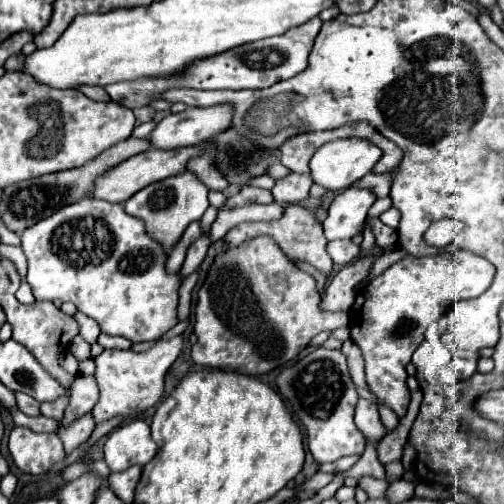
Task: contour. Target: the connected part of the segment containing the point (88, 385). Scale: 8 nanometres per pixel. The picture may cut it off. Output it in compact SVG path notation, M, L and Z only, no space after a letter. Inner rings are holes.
M78 375L70 389L70 403L64 411L64 417L58 421L58 425L70 425L78 417L90 413L96 401L98 401L98 385L94 377Z

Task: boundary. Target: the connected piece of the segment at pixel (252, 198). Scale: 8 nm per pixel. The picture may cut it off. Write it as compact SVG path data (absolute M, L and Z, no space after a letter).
M252 185L242 187L234 197L230 197L220 209L234 209L234 207L242 207L248 203L272 203L272 193L266 189L258 189Z

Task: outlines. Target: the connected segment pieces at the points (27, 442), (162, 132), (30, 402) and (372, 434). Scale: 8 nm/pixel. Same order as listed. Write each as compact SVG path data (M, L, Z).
M14 427L10 435L10 453L14 463L30 475L44 475L52 465L66 459L58 433L34 433L26 427Z
M232 105L188 107L182 113L166 115L148 137L158 149L200 145L232 125Z
M16 393L16 397L18 397L18 409L20 409L22 413L32 415L32 417L42 415L42 413L40 413L40 403L38 403L38 401L34 401L32 397L28 397L28 395L24 395L24 393Z
M364 397L358 399L356 403L356 417L354 417L358 429L364 433L366 439L382 439L386 435L384 425L380 423L378 417L378 407L374 401L368 401Z

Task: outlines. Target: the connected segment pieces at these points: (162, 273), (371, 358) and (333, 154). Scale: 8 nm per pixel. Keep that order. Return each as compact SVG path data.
M82 199L58 213L34 223L22 233L22 249L28 257L26 281L32 287L36 301L72 301L78 311L96 319L102 333L120 335L132 343L160 339L170 327L178 323L178 275L166 273L166 255L162 247L144 231L144 223L116 203L100 199Z
M458 249L456 253L442 253L434 257L404 257L358 291L356 301L350 309L352 341L362 349L366 361L368 391L374 393L378 401L390 407L398 417L406 415L411 398L410 391L406 387L406 377L408 377L406 365L410 363L414 349L422 343L426 327L434 319L440 319L448 311L448 307L454 305L456 301L482 295L490 287L492 277L494 277L494 265L490 265L490 261L470 251Z
M346 137L346 139L338 139L338 141L330 141L326 145L322 145L312 161L310 161L310 169L312 169L312 179L314 183L324 185L330 191L338 191L338 189L346 189L350 187L354 181L362 179L366 173L370 173L376 165L376 161L380 161L382 151L370 143L370 141L362 141L358 137Z

